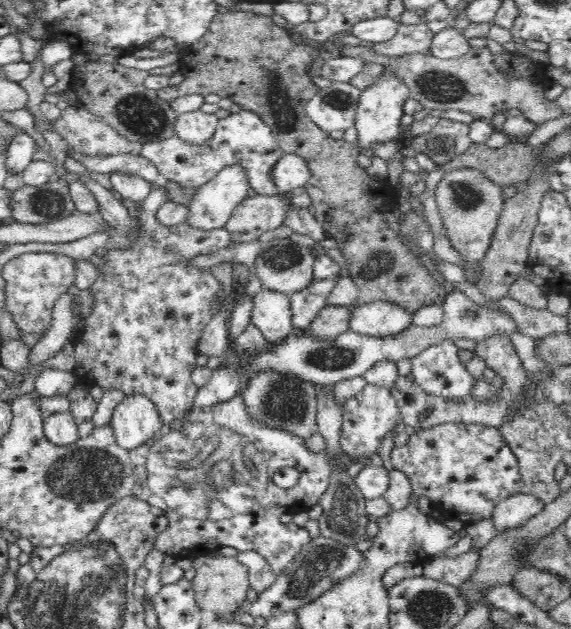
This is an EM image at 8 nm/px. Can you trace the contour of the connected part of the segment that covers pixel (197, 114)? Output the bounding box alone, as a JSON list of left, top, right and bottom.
[175,109,218,147]

